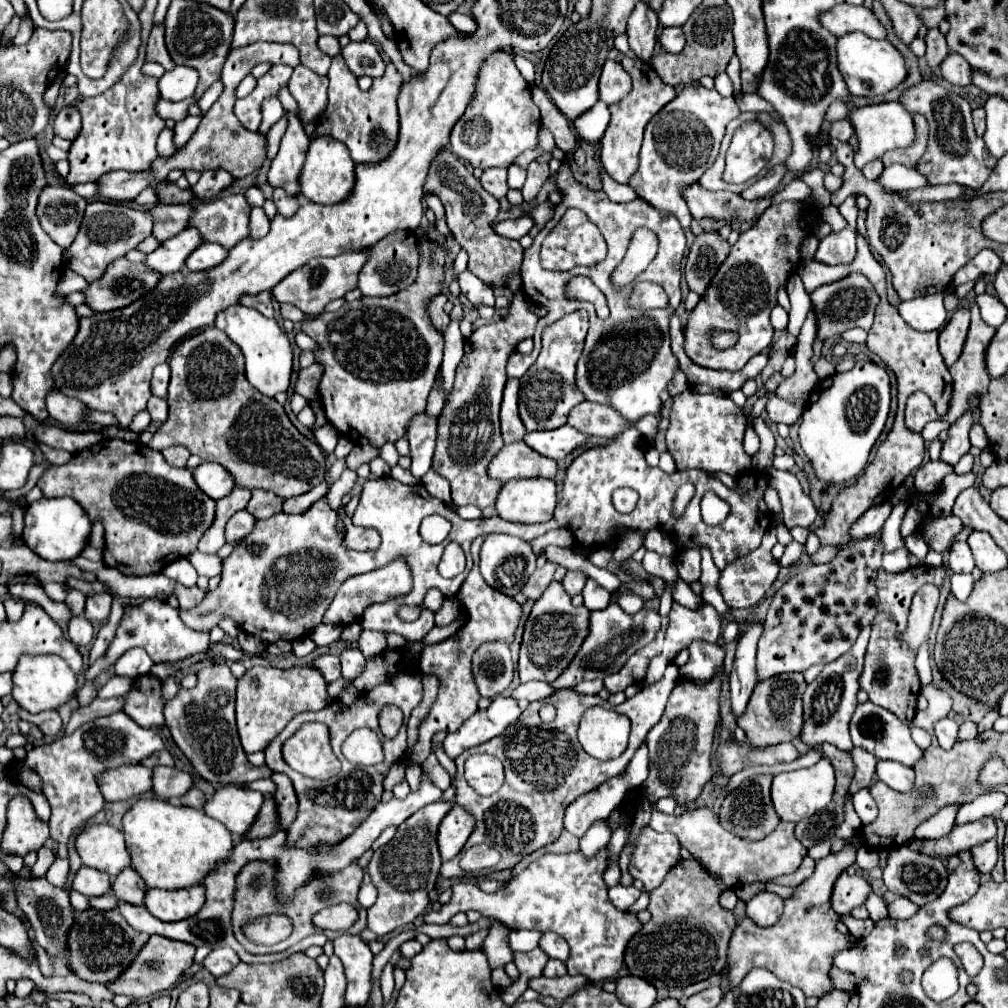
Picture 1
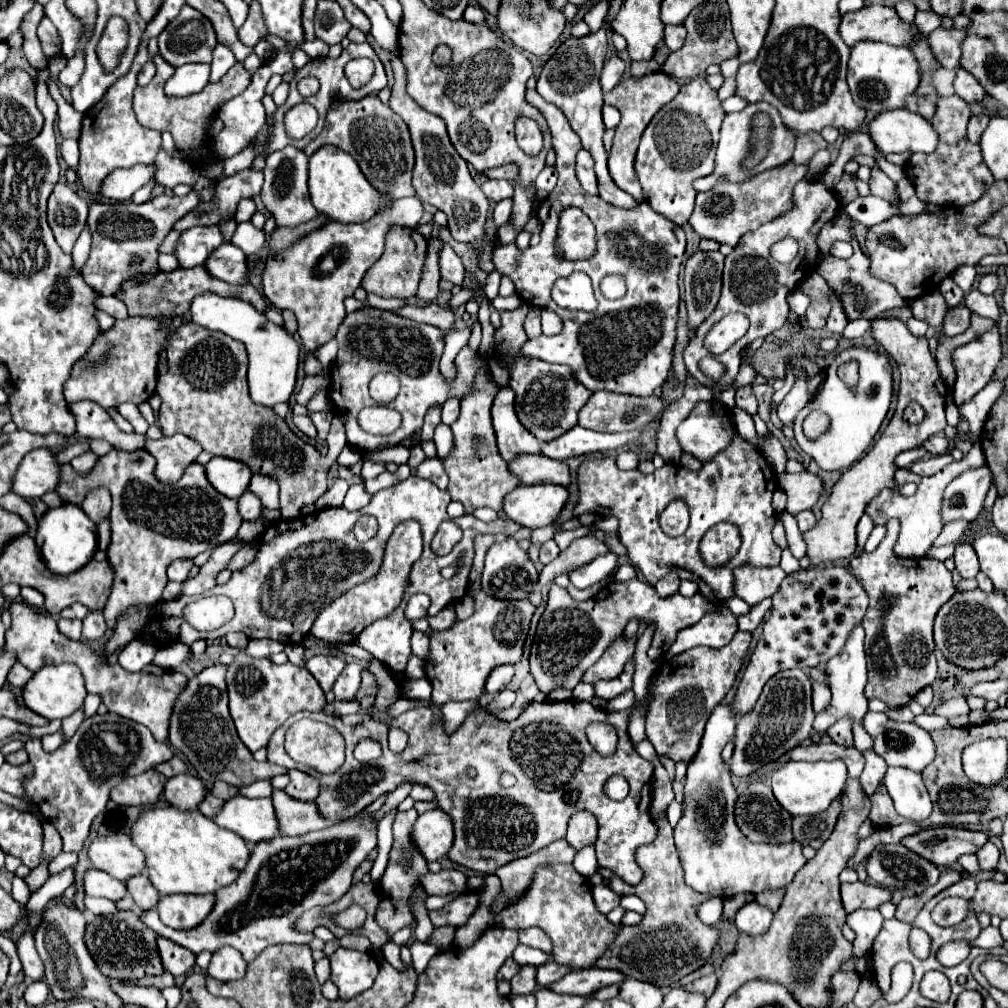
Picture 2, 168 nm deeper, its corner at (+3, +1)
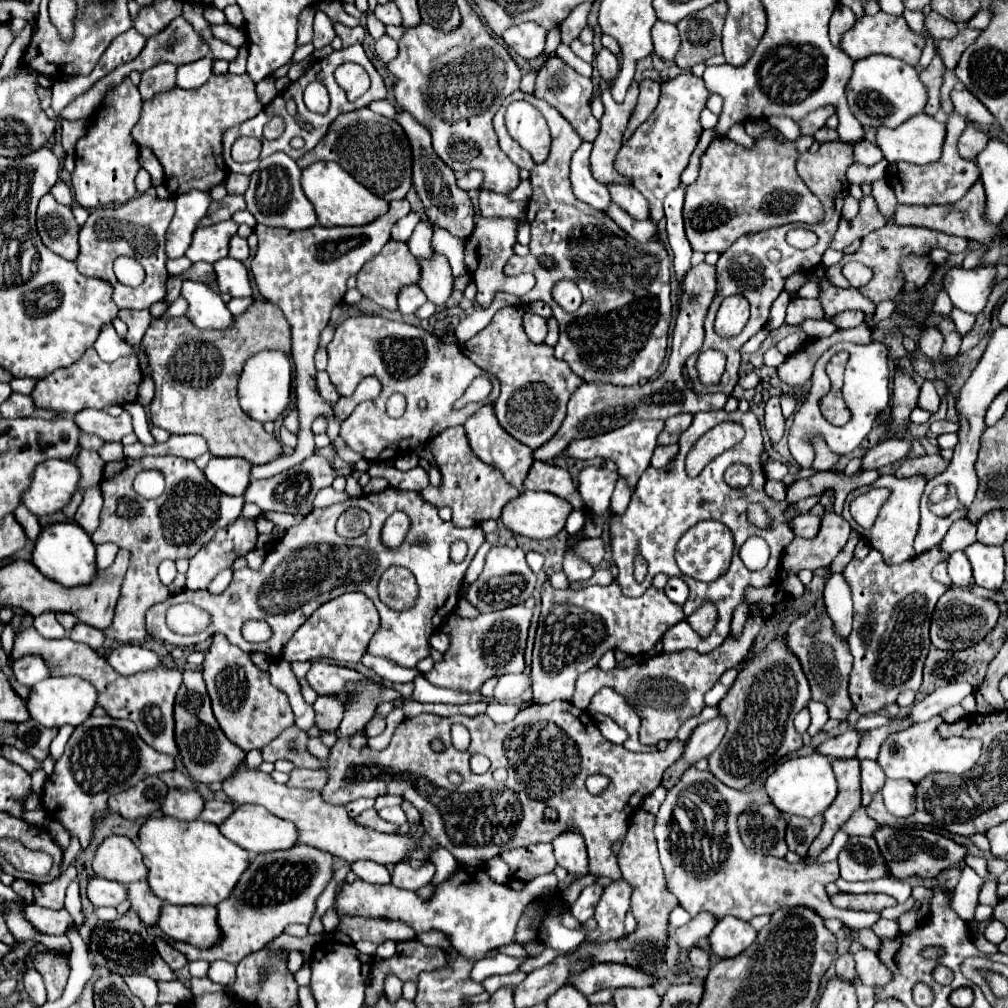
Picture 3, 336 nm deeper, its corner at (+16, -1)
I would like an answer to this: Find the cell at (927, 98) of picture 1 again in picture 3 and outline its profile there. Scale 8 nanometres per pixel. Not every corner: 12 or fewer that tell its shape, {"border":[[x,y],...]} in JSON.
{"border":[[944,120],[938,162],[894,162],[886,180],[900,204],[954,204],[980,178],[958,152],[966,120]]}

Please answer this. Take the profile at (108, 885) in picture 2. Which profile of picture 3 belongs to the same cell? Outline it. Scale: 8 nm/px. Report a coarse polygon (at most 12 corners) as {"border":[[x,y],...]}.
{"border":[[92,876],[86,894],[94,906],[118,906],[126,886]]}

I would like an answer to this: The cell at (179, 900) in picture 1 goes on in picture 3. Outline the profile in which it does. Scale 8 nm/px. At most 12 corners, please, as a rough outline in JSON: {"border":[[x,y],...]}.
{"border":[[164,904],[156,926],[208,948],[220,940],[216,908]]}

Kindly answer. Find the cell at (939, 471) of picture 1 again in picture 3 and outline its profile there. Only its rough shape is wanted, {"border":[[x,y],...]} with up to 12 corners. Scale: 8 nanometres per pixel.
{"border":[[940,454],[906,458],[898,478],[940,474],[948,466]]}

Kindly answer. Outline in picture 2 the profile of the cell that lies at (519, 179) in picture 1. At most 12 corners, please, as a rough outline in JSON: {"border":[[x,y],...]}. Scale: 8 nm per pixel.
{"border":[[501,200],[493,210],[495,228],[509,220],[511,200]]}

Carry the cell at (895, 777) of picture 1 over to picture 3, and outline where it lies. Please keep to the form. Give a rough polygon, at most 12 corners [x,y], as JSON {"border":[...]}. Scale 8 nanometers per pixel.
{"border":[[886,780],[880,794],[890,814],[906,818],[916,812],[914,784]]}

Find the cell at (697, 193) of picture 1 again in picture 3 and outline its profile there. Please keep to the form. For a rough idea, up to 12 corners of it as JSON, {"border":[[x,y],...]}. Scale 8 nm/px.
{"border":[[718,138],[686,188],[692,250],[818,222],[796,160],[814,142]]}

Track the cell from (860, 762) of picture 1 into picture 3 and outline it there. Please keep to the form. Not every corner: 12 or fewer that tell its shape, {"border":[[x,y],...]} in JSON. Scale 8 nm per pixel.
{"border":[[860,760],[862,806],[880,790],[886,776],[874,760]]}

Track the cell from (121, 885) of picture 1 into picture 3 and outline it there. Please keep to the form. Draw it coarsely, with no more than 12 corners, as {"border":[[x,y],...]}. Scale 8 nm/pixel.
{"border":[[146,880],[126,886],[132,910],[146,926],[156,924],[160,898]]}

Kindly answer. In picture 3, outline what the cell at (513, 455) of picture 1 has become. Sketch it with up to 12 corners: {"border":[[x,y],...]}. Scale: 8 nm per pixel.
{"border":[[534,460],[524,488],[584,506],[568,470]]}

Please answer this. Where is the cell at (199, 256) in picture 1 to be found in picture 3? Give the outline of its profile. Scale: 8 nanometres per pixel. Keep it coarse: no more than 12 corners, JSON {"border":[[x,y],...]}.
{"border":[[226,256],[214,272],[220,292],[232,298],[252,294],[248,270]]}

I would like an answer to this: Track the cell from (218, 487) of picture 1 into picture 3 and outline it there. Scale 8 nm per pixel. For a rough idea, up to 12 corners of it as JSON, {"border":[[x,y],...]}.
{"border":[[210,458],[206,480],[228,496],[250,484],[250,462]]}

